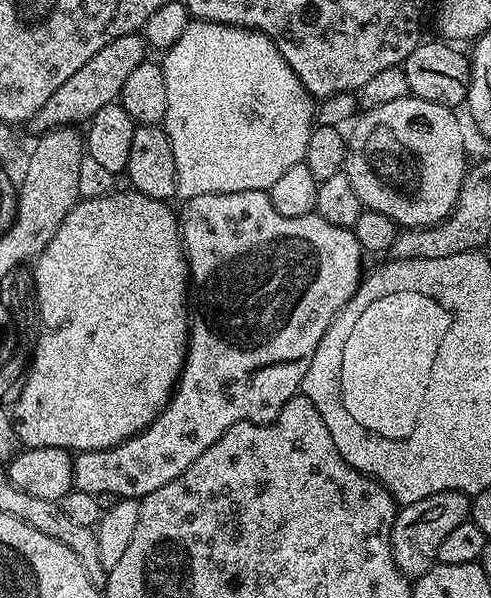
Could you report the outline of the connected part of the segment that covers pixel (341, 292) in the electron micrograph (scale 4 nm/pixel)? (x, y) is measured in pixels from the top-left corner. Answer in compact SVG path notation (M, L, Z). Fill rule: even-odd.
M239 191L193 196L182 203L183 211L178 211L179 235L183 237L183 250L187 253L187 269L189 282L193 287L193 309L189 314L189 333L187 335L187 355L183 361L183 370L179 373L179 385L167 402L167 407L160 412L151 423L139 434L134 434L129 440L117 444L108 450L80 450L74 455L73 476L74 489L96 495L101 492L113 492L113 496L121 498L143 499L149 492L157 492L157 488L165 488L169 480L177 480L205 448L213 448L229 428L238 422L257 422L270 424L285 408L290 398L300 393L305 372L309 372L309 364L313 364L313 352L317 352L317 344L321 344L321 336L331 327L336 314L340 314L349 304L349 300L359 291L359 284L363 270L365 251L359 245L354 229L337 224L329 224L317 213L305 216L281 216L277 208L273 208L273 200L268 191Z

